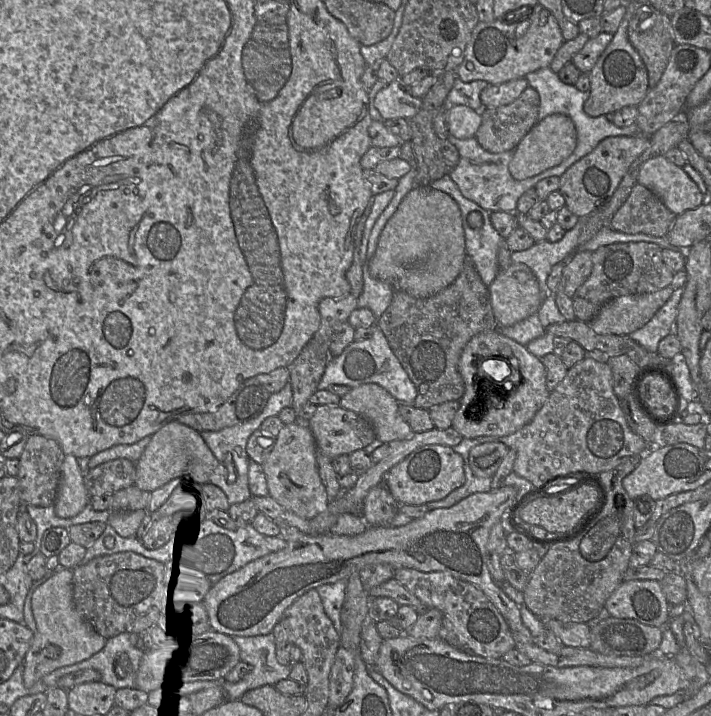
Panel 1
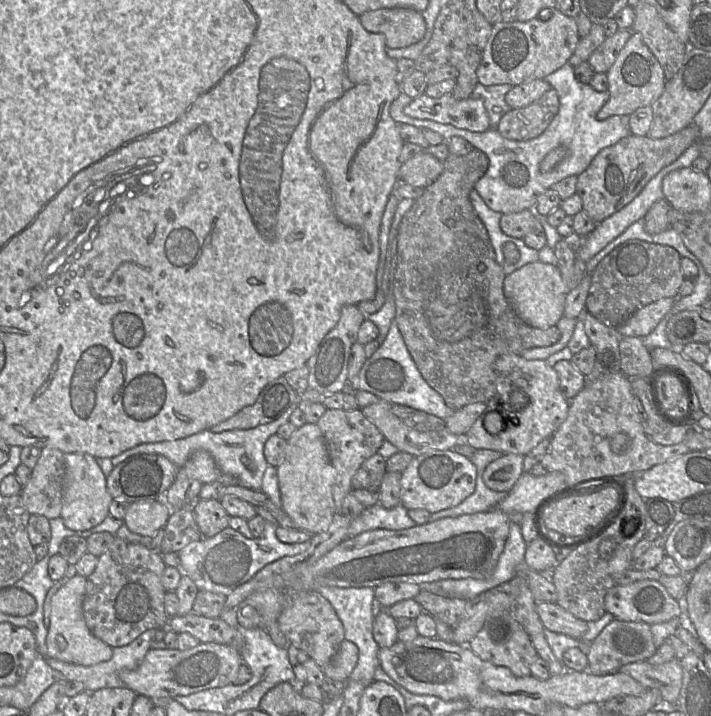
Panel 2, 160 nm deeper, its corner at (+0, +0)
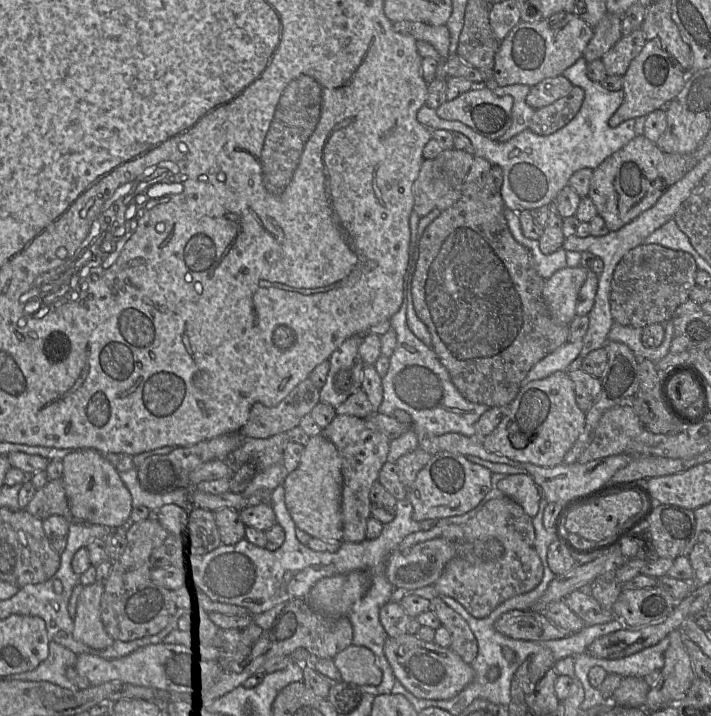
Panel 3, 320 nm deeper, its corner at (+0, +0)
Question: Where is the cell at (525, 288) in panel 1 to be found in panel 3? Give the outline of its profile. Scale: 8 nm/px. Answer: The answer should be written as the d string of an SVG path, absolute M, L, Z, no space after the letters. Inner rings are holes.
M567 266L545 280L542 297L555 321L569 324L575 318L579 291L587 277L587 268Z

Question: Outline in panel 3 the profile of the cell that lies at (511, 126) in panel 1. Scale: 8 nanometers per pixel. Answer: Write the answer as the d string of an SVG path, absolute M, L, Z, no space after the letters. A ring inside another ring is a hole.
M573 87L565 97L546 107L536 109L528 122L527 130L541 136L555 133L578 114L584 96L582 88Z

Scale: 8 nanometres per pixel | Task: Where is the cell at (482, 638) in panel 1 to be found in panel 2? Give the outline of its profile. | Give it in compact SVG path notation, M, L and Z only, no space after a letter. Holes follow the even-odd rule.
M510 612L487 619L467 646L481 659L508 668L515 676L531 676L530 667L539 656L529 635Z

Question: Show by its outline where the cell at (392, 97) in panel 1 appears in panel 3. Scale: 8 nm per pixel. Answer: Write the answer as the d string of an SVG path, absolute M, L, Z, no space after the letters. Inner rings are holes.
M476 85L460 96L446 101L435 111L440 118L462 122L476 133L491 140L499 141L506 129L513 123L513 103L511 96L494 94L491 85Z

